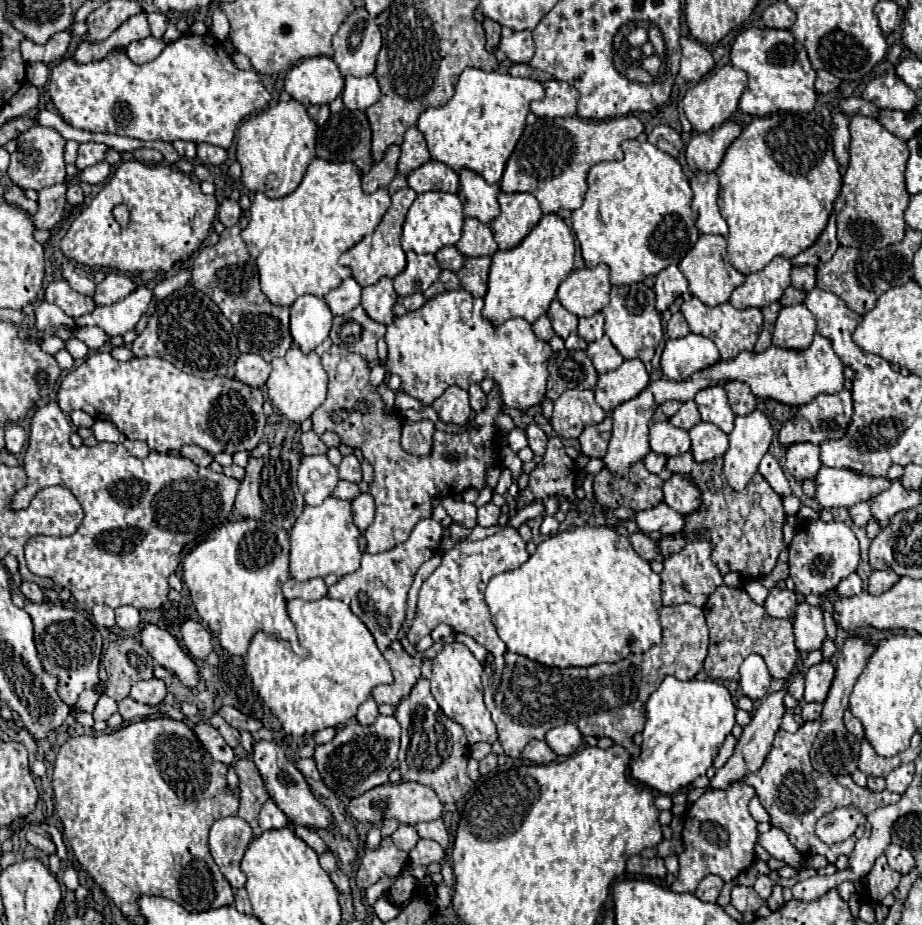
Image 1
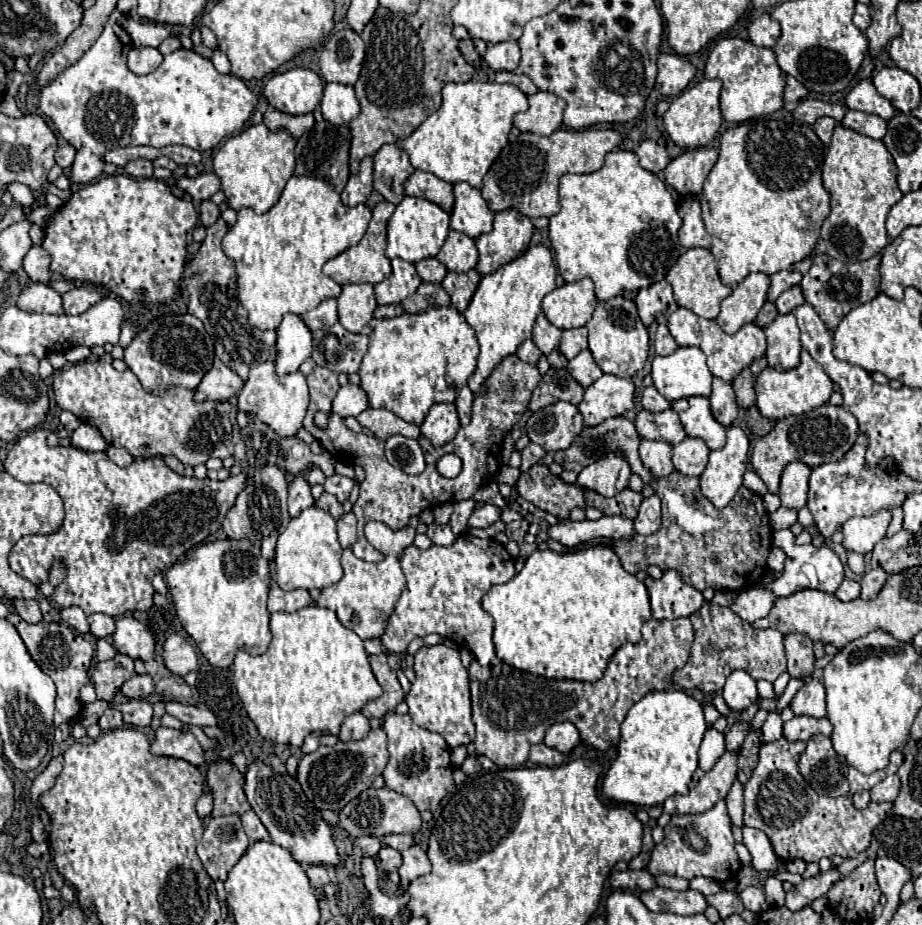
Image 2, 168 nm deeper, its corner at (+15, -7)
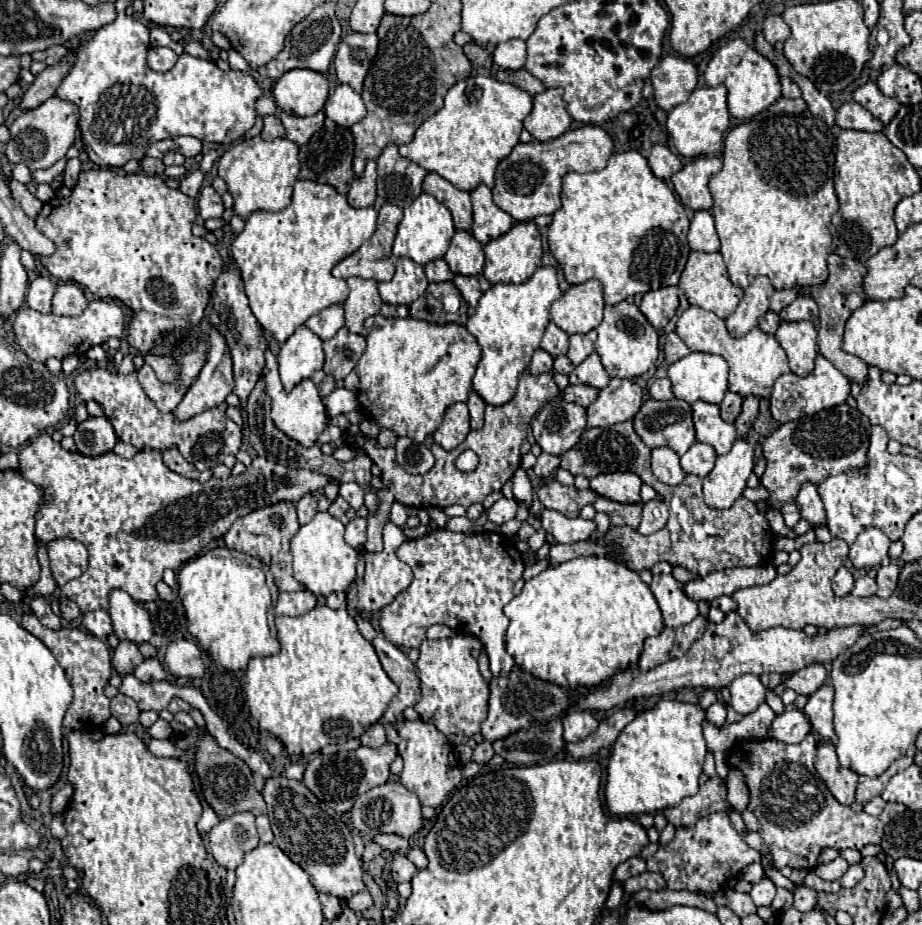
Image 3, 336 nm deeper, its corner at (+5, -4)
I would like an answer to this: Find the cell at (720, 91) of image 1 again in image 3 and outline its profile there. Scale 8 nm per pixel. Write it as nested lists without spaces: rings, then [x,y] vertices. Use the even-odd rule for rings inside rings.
[[[723,85],[717,87],[697,87],[691,97],[673,107],[667,117],[667,131],[673,139],[675,149],[683,157],[699,157],[699,155],[721,155],[723,135],[729,129],[729,111],[727,111],[727,89]]]

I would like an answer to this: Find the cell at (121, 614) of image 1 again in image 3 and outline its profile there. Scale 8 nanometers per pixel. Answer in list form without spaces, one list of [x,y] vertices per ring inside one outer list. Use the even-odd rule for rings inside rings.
[[[105,609],[93,611],[93,613],[85,613],[83,615],[83,627],[93,633],[99,639],[105,639],[113,629],[111,629],[111,619],[107,617]]]

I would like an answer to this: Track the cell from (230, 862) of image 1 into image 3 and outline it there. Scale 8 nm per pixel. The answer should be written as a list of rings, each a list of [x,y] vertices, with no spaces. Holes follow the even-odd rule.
[[[235,813],[209,831],[209,847],[215,861],[225,869],[235,869],[243,855],[259,843],[255,817],[251,813]]]

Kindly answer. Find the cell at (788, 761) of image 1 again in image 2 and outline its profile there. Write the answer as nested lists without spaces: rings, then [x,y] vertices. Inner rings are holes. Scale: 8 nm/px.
[[[781,738],[761,744],[759,764],[751,780],[745,784],[745,826],[763,830],[769,836],[775,854],[785,862],[801,858],[809,864],[819,862],[823,856],[831,858],[833,854],[855,858],[869,846],[875,826],[887,816],[891,804],[869,802],[867,808],[859,810],[847,796],[831,798],[815,794],[815,790],[805,784],[797,768],[799,754],[803,750],[803,740],[793,742]]]

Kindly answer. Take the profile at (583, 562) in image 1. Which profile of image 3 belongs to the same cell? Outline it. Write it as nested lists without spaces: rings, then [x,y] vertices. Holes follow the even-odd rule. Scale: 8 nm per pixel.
[[[577,557],[561,563],[559,567],[547,567],[537,577],[525,581],[521,595],[517,595],[505,609],[509,629],[505,635],[505,649],[515,663],[537,679],[551,681],[559,687],[587,687],[599,685],[619,669],[633,665],[647,637],[663,631],[663,617],[649,585],[645,585],[639,573],[623,567],[607,557]]]

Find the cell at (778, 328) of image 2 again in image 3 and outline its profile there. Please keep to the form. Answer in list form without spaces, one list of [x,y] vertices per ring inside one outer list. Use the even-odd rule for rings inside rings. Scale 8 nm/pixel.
[[[795,321],[795,323],[781,323],[775,339],[779,341],[779,345],[785,349],[787,357],[789,357],[789,365],[791,371],[799,377],[805,377],[813,371],[813,359],[817,357],[817,351],[813,353],[813,339],[817,339],[817,329],[813,329],[811,321]]]

